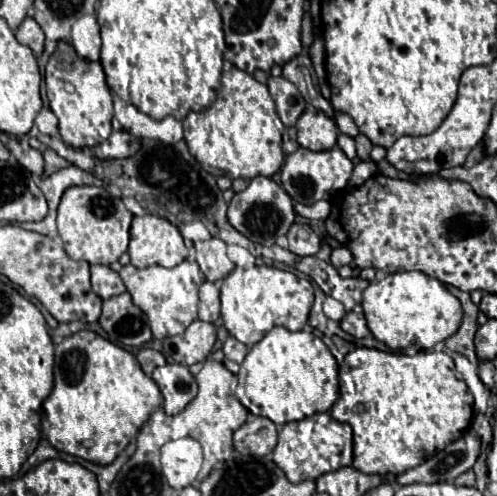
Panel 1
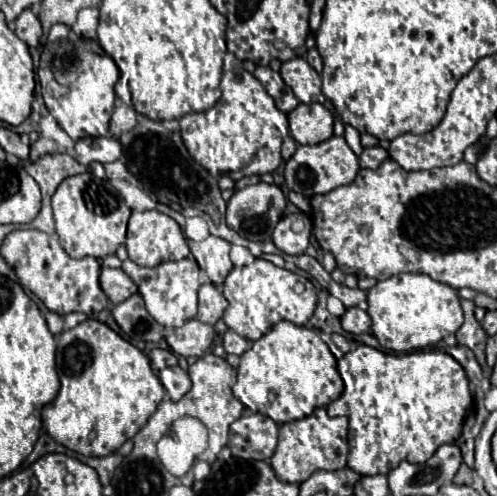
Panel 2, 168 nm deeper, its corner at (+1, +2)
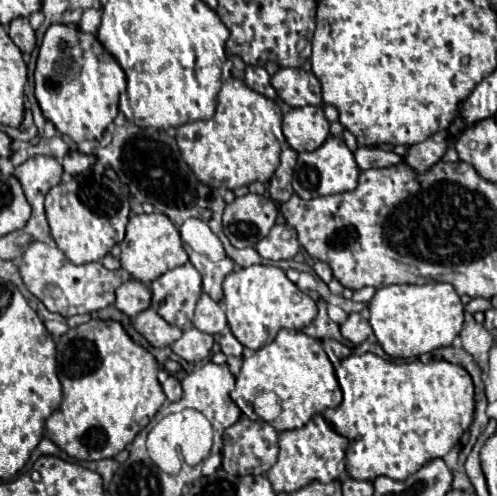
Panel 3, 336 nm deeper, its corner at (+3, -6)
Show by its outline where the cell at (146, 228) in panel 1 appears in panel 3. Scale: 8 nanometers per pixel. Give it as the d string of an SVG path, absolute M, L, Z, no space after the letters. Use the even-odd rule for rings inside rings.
M160 212L134 214L126 226L124 242L120 244L120 248L122 248L122 254L120 254L122 268L128 270L134 280L144 282L144 284L150 284L164 272L188 262L188 254L180 240L178 228L170 222L168 216Z

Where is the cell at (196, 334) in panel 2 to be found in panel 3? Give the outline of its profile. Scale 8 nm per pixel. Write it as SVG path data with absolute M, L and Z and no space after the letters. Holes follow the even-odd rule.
M188 328L182 332L182 338L178 338L170 348L174 354L178 354L180 358L184 358L186 362L202 362L210 356L214 338L206 332L200 332L196 328Z

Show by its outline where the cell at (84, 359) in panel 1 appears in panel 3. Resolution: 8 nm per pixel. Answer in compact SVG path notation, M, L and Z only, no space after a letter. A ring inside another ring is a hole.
M90 320L68 330L56 344L58 378L62 384L62 404L46 420L48 438L76 460L104 460L122 452L136 434L154 418L166 396L158 382L158 362L154 356L132 342L124 328L114 320Z

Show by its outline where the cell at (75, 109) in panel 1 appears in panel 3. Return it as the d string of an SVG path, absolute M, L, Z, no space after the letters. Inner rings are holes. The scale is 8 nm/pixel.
M54 24L46 30L44 42L40 46L34 78L36 78L36 100L42 108L44 118L52 122L58 132L68 136L76 144L84 140L92 140L92 142L102 140L104 130L118 114L118 96L122 90L126 90L124 70L114 60L114 56L104 50L98 38L94 34L86 34L64 24Z

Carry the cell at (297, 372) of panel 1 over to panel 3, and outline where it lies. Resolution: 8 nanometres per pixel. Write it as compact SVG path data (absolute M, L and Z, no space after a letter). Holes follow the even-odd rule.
M286 328L278 332L274 342L262 346L250 358L244 358L242 372L236 378L236 388L230 396L236 402L236 406L252 420L252 404L256 396L268 390L274 390L282 400L282 414L272 422L272 426L278 432L302 428L314 414L320 414L326 408L336 408L342 400L342 390L336 380L334 366L322 350L322 344L318 340L312 340L304 332Z

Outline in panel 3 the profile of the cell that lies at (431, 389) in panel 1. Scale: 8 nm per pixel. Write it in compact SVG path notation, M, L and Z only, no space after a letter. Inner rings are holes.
M366 352L366 354L352 354L352 356L348 356L348 358L344 358L344 360L340 362L340 366L336 368L336 378L338 378L338 382L340 382L340 388L342 388L344 398L342 398L342 404L340 404L338 408L328 408L328 410L324 410L324 418L328 420L328 424L330 424L336 432L340 432L342 436L348 438L350 444L348 444L348 450L346 450L346 472L348 472L352 478L356 478L356 480L376 480L378 476L388 476L388 478L392 478L392 480L406 480L410 474L414 474L416 470L420 470L426 462L430 462L430 460L434 460L434 458L446 456L446 454L458 444L460 436L464 434L464 430L466 430L466 428L470 426L470 422L472 422L472 414L474 414L474 386L472 386L472 378L470 378L470 374L468 374L462 366L452 364L452 362L443 359L432 358L428 360L428 362L414 359L411 362L407 362L404 360L384 360L384 358L380 358L380 356L376 356L376 354L370 354L370 352Z

